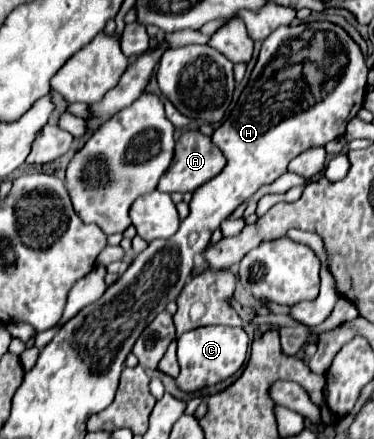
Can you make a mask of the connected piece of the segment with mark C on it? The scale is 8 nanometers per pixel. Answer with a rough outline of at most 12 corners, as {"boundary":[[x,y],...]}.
{"boundary":[[209,325],[177,339],[185,391],[245,363],[243,327]]}

